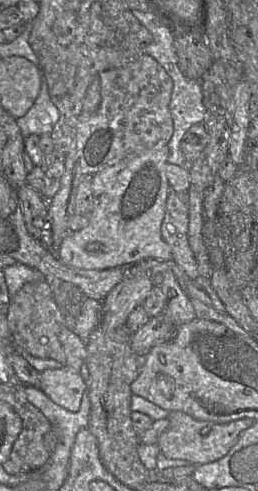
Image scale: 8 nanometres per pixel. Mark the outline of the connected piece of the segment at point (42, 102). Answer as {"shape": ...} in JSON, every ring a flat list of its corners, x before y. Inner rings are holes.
{"shape":[[43,79,33,106,24,116,16,119,23,137,26,138,31,134,51,135,59,116,59,110,51,101,48,86]]}

